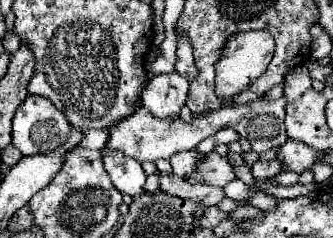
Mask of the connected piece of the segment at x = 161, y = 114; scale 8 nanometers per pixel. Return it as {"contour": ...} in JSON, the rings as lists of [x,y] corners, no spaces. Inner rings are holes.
{"contour":[[[177,72],[161,74],[149,80],[141,94],[141,104],[157,118],[179,118],[189,92],[189,82]]]}

